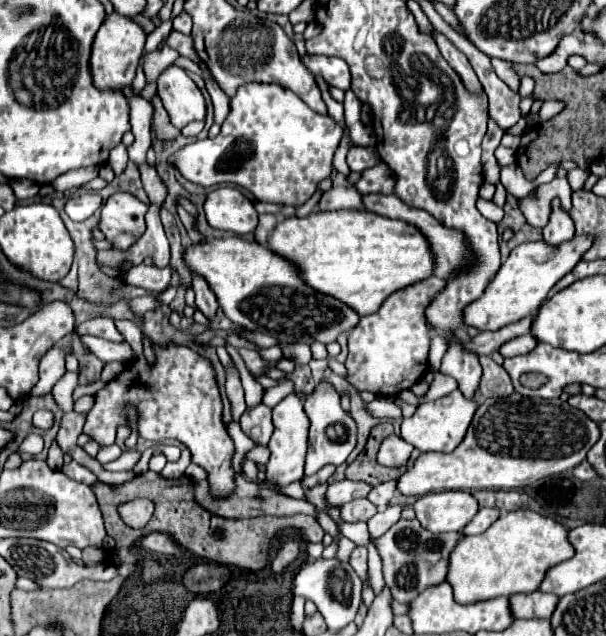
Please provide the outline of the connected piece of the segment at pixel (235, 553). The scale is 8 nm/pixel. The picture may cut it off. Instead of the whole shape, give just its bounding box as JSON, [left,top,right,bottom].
[91,472,323,570]

